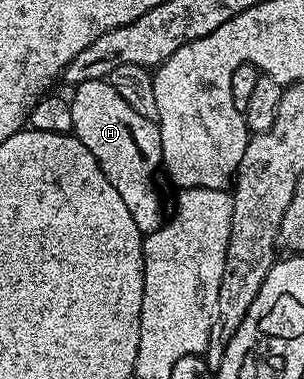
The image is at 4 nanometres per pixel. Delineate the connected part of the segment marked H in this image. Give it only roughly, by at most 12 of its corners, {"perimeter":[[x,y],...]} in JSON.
{"perimeter":[[107,80],[79,82],[73,134],[142,235],[167,218],[161,132]]}

